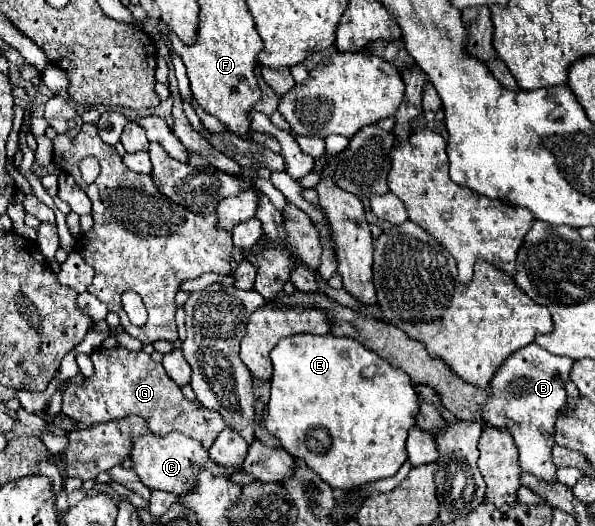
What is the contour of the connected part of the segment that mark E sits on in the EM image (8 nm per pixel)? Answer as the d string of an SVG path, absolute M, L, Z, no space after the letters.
M294 334L282 338L272 354L272 396L268 402L268 414L264 426L274 434L282 448L294 458L304 460L324 482L338 490L352 490L362 484L390 478L406 462L406 436L408 428L416 424L418 398L410 378L392 368L386 360L364 348L354 338L338 338L332 334Z

